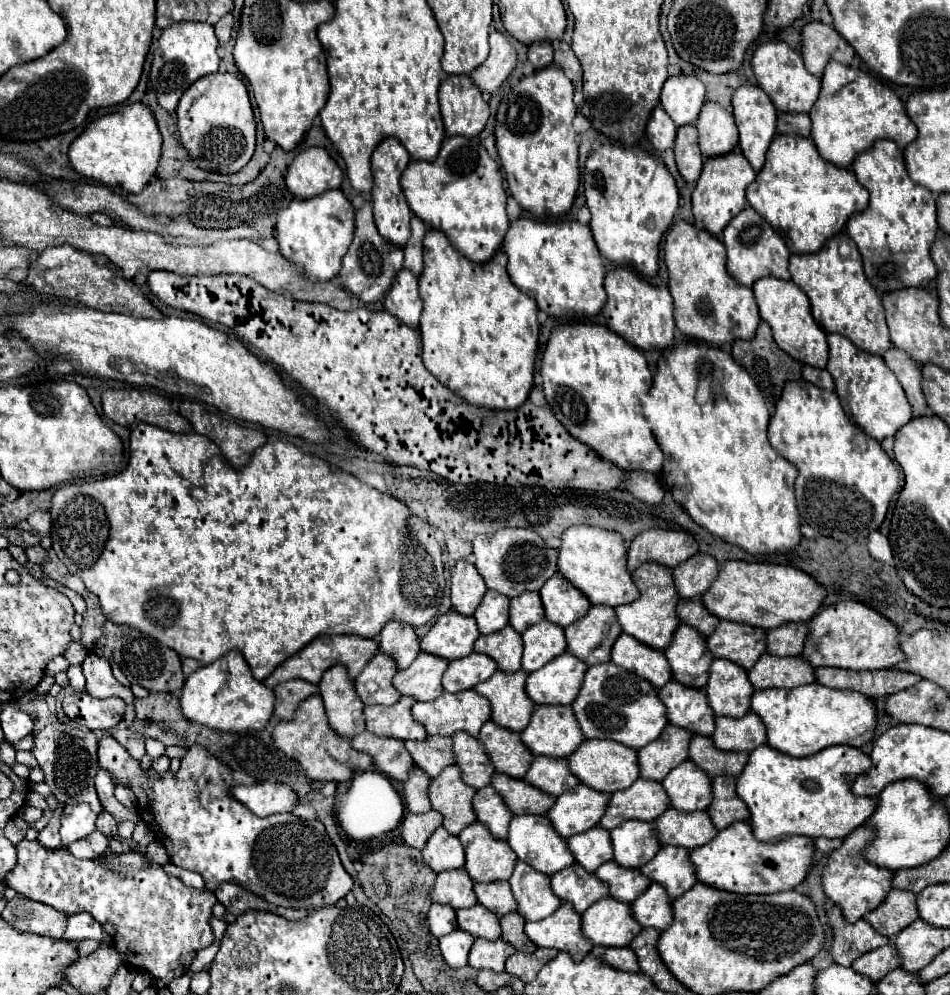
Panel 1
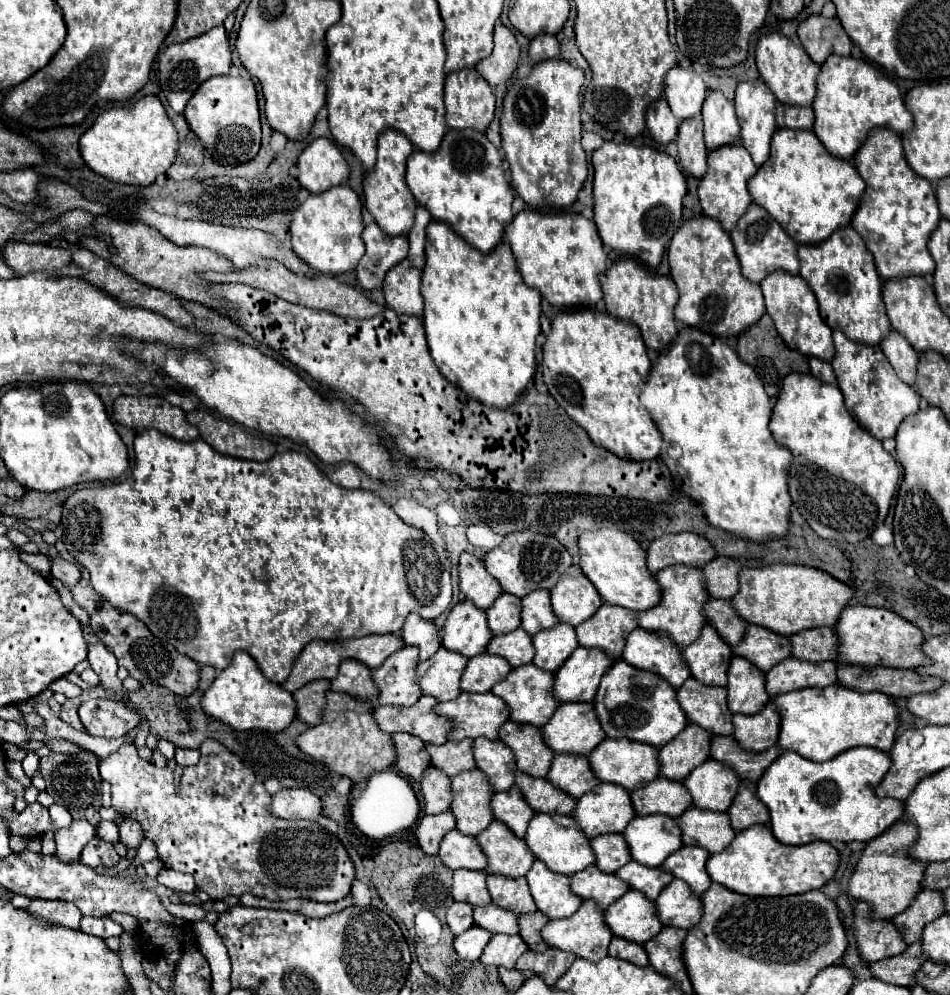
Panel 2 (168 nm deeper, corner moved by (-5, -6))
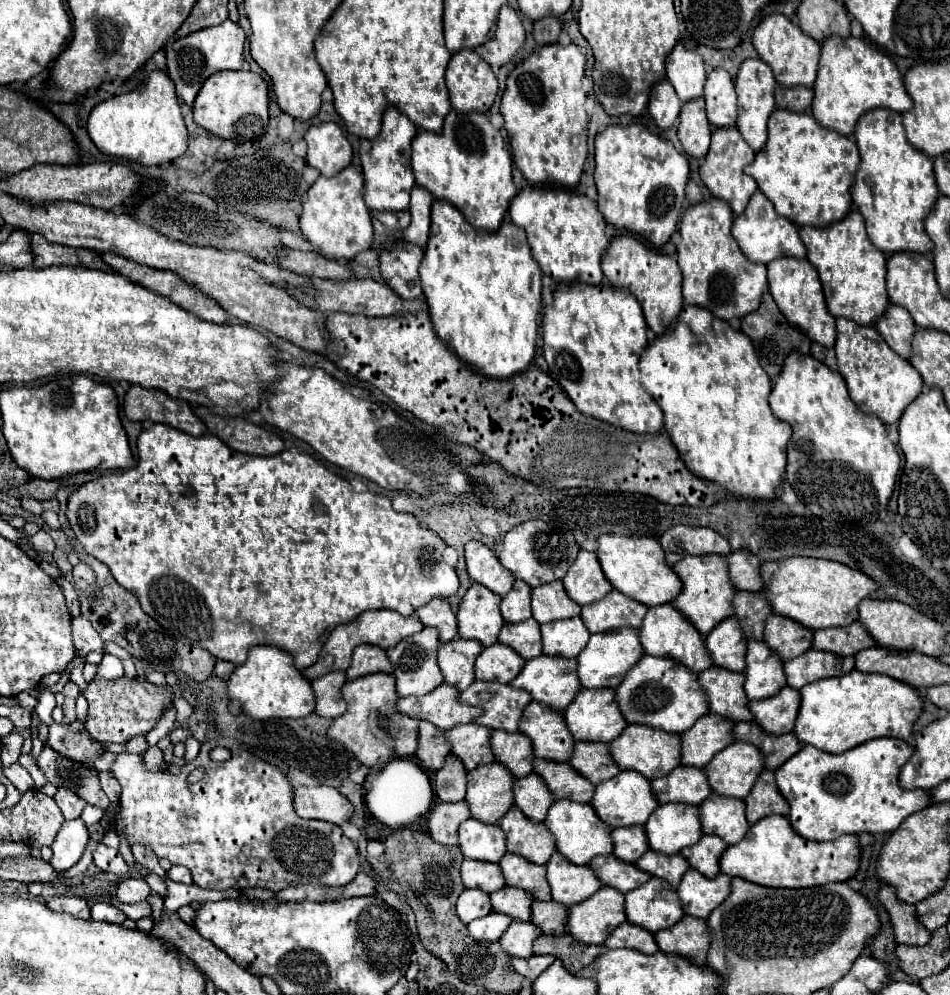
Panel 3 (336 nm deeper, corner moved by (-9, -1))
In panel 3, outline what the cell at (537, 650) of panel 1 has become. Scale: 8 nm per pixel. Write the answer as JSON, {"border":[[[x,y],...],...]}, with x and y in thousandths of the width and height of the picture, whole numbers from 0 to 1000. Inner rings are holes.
{"border":[[[609,619],[597,623],[584,623],[569,629],[572,639],[572,657],[605,661],[620,643],[620,633]]]}

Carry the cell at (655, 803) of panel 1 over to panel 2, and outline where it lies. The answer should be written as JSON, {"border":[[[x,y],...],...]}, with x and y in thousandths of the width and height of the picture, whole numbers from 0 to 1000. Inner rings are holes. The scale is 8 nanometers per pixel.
{"border":[[[694,781],[687,787],[664,795],[664,803],[671,819],[698,817],[704,821],[715,821],[727,811],[727,799],[723,799],[719,787],[702,781]]]}

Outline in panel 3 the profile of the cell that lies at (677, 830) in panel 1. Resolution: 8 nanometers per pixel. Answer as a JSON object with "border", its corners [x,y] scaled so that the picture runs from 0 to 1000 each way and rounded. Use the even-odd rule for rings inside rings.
{"border":[[[748,798],[736,810],[736,824],[740,838],[753,838],[765,850],[780,846],[784,836],[788,834],[782,804],[776,802],[761,802]]]}

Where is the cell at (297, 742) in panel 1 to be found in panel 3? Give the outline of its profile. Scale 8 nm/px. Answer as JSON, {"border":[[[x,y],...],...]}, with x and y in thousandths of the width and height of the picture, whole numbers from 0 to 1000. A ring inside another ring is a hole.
{"border":[[[388,677],[376,683],[365,683],[359,691],[359,699],[365,706],[365,714],[361,720],[351,724],[351,728],[344,732],[344,740],[355,748],[363,750],[378,768],[386,772],[397,772],[414,762],[426,762],[437,758],[441,726],[426,722],[416,714],[418,697],[414,677]],[[399,720],[407,720],[412,726],[416,726],[420,730],[420,736],[416,732],[403,732],[399,728]]]}

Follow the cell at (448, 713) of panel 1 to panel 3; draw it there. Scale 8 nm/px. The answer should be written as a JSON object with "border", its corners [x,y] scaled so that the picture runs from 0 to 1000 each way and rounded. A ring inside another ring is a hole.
{"border":[[[500,683],[492,693],[483,695],[483,706],[504,710],[508,714],[508,718],[500,722],[500,728],[517,734],[544,736],[551,712],[559,706],[559,702],[553,693],[538,691],[536,687]]]}

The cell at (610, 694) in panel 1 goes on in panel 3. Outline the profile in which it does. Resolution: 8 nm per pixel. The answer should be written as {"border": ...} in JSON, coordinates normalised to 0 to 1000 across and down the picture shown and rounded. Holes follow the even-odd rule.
{"border":[[[677,659],[664,673],[660,673],[647,695],[652,714],[660,728],[685,730],[704,738],[717,738],[725,734],[734,722],[746,716],[744,702],[736,693],[734,679],[704,661]]]}

